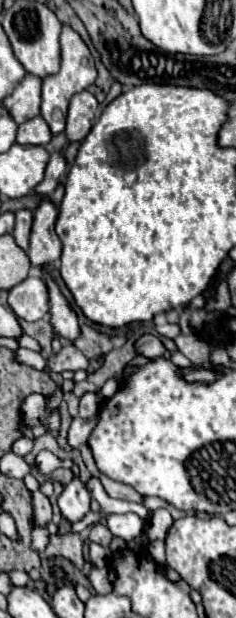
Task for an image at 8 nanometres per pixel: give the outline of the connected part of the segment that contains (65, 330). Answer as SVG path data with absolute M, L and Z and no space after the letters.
M41 267L43 271L43 281L49 289L49 313L51 313L51 327L59 337L65 337L69 341L79 337L79 323L77 323L77 313L73 311L73 307L67 303L67 299L63 297L59 285L47 277L47 267Z

